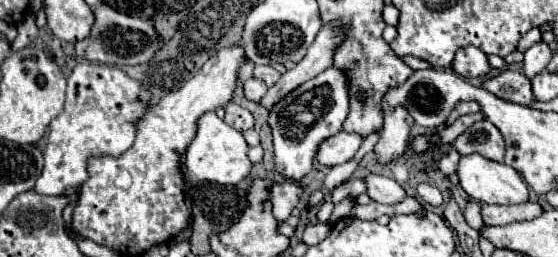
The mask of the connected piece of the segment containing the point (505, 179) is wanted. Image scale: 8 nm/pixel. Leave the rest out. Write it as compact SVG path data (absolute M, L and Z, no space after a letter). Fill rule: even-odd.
M481 154L461 156L461 160L457 164L457 176L459 176L461 188L471 198L475 198L483 204L521 204L521 202L527 202L527 198L529 198L527 184L523 182L523 178L519 176L519 172L515 168L501 164L501 162L487 160Z

